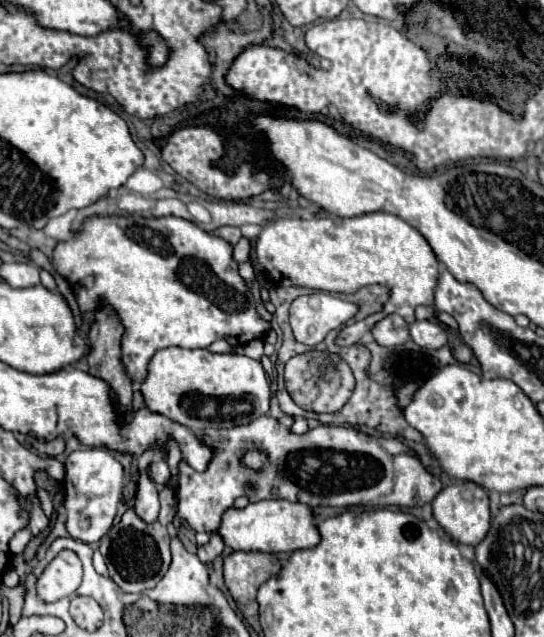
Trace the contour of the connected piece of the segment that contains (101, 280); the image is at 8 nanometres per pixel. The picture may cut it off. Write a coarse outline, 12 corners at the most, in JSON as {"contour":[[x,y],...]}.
{"contour":[[92,217],[54,265],[102,299],[146,377],[158,349],[270,321],[232,245],[180,217]]}

